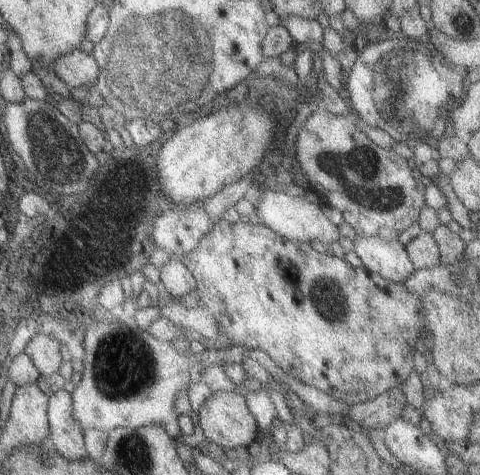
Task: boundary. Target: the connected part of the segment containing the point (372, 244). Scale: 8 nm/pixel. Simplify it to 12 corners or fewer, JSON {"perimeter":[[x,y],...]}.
{"perimeter":[[355,236],[363,268],[399,284],[415,273],[396,239]]}

